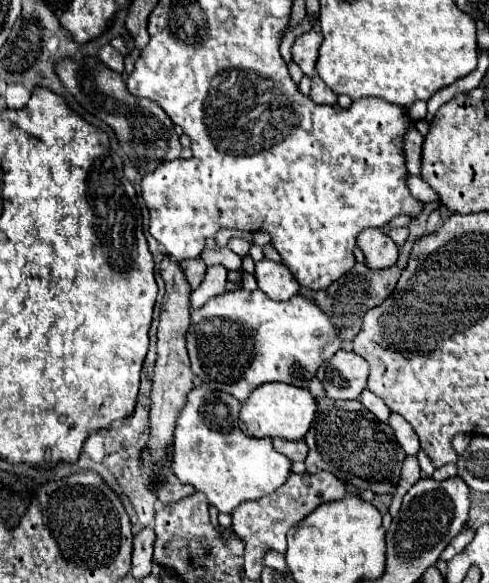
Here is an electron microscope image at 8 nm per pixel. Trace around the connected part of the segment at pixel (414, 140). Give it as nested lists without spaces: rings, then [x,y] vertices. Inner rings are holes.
[[[408,129],[404,135],[404,159],[410,175],[418,175],[420,153],[422,153],[422,135],[416,129]]]

